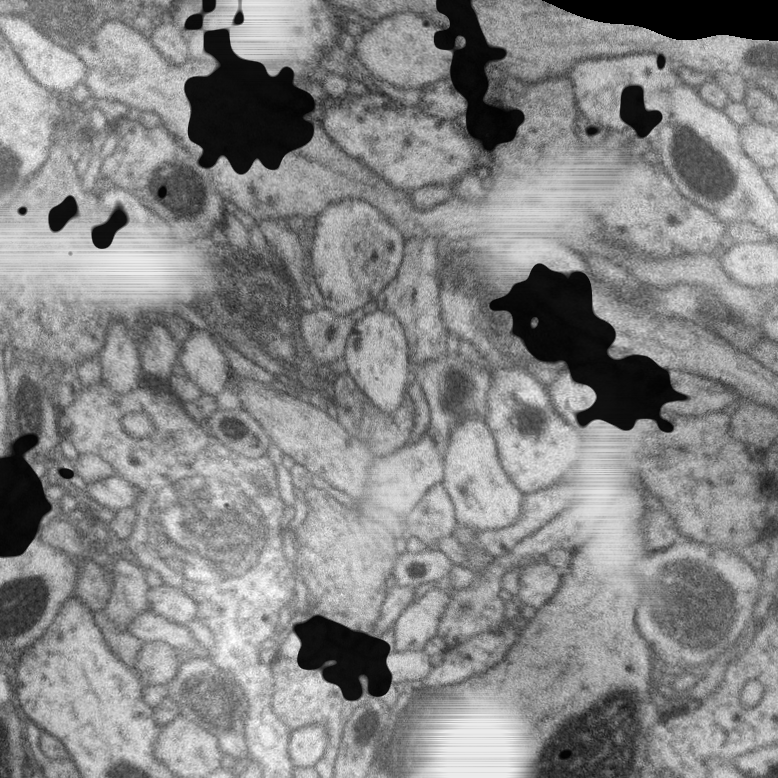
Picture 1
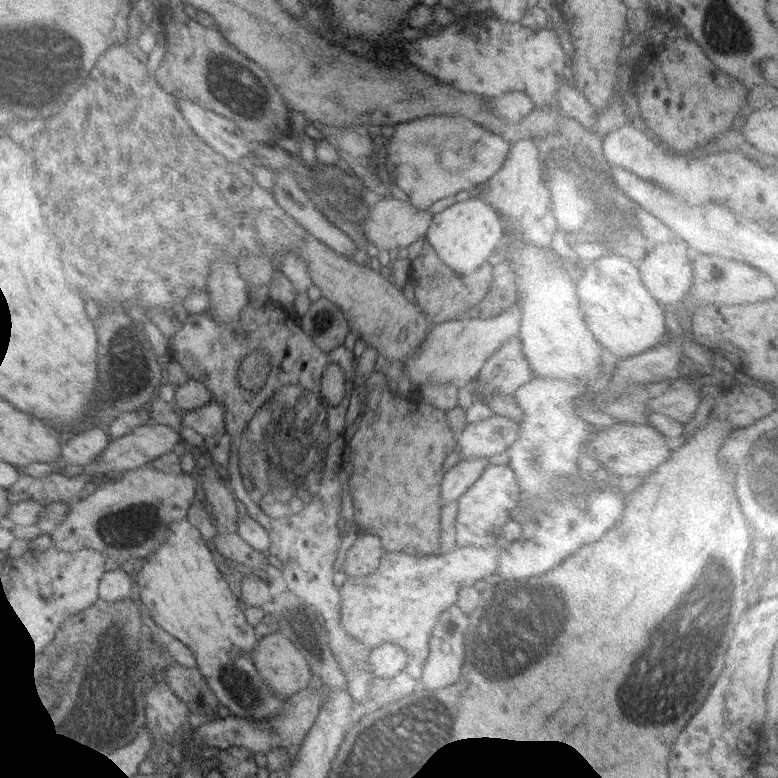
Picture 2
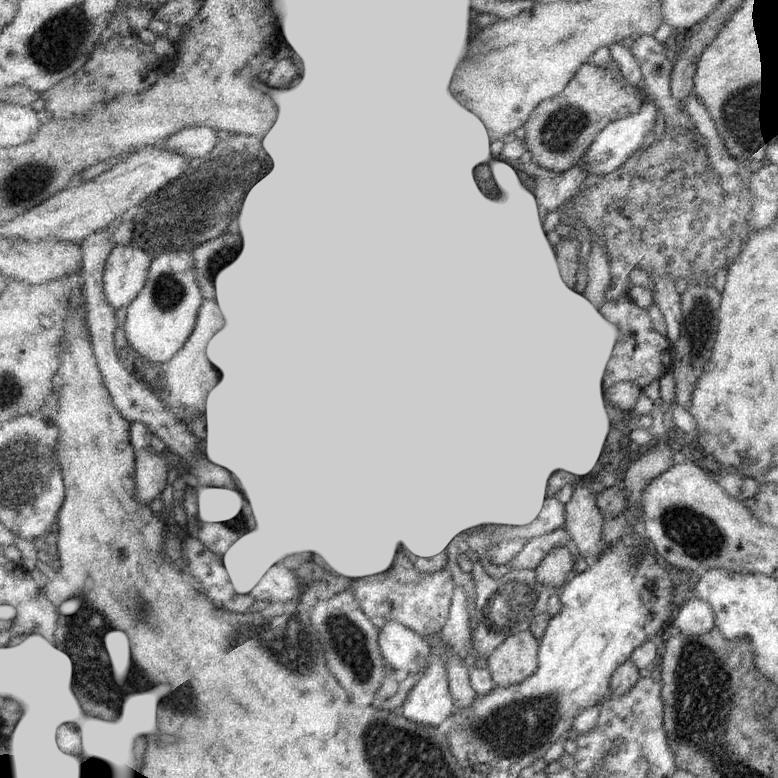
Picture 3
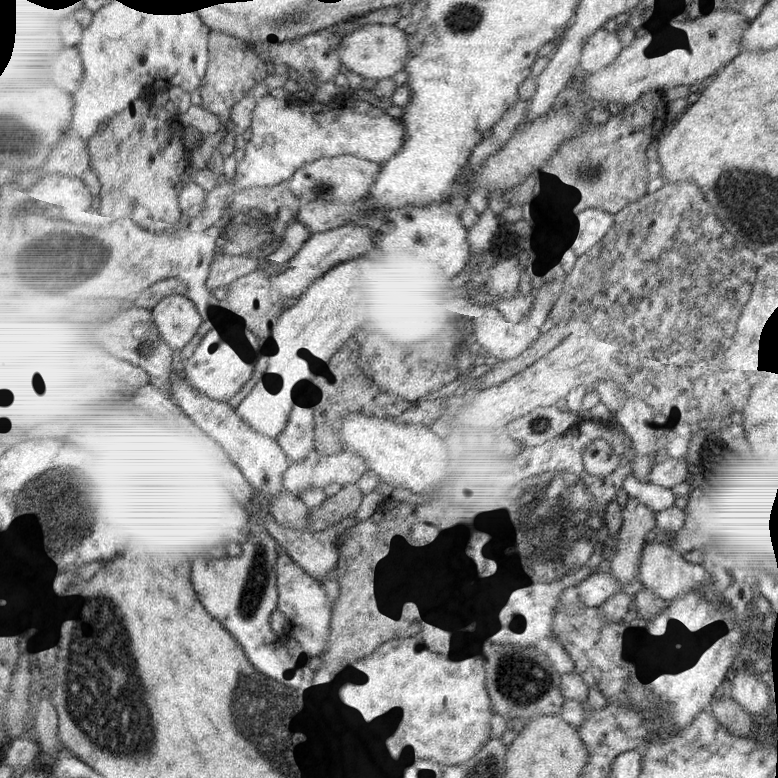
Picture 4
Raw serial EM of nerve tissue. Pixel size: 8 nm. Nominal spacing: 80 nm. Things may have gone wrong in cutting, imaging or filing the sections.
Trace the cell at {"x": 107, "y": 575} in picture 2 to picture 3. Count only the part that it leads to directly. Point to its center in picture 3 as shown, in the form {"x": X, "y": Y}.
{"x": 695, "y": 616}

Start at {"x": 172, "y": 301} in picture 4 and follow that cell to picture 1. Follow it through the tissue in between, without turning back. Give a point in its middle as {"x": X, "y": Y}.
{"x": 583, "y": 394}

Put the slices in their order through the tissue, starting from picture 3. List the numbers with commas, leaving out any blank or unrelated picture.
3, 1, 2, 4

